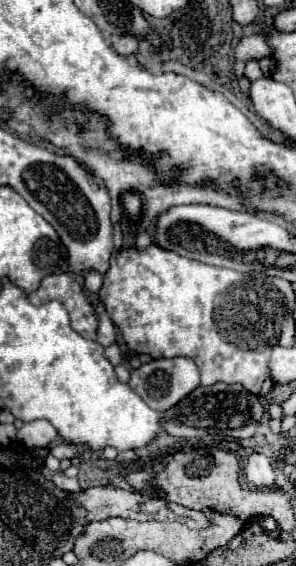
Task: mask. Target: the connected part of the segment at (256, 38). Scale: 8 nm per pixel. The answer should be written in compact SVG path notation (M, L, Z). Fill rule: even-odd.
M253 34L253 36L245 36L237 42L235 46L235 76L243 78L243 68L249 60L261 60L269 56L269 46L265 42L263 34Z

